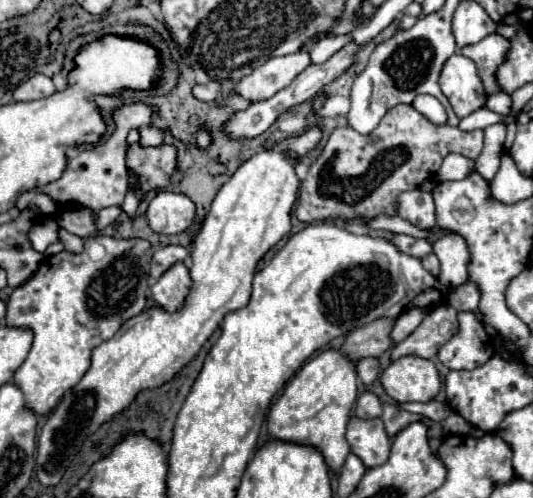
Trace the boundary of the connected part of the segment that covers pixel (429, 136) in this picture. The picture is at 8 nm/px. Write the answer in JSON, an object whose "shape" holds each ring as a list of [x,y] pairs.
{"shape":[[[411,105],[393,107],[381,123],[369,133],[359,135],[351,127],[335,129],[323,147],[321,155],[309,167],[307,177],[301,183],[301,197],[297,201],[295,215],[303,223],[327,221],[327,219],[355,219],[355,215],[363,215],[363,219],[375,219],[375,215],[397,215],[397,199],[403,191],[417,189],[425,179],[433,179],[443,159],[449,153],[461,153],[469,159],[477,159],[483,149],[483,131],[461,131],[451,125],[433,125]]]}

